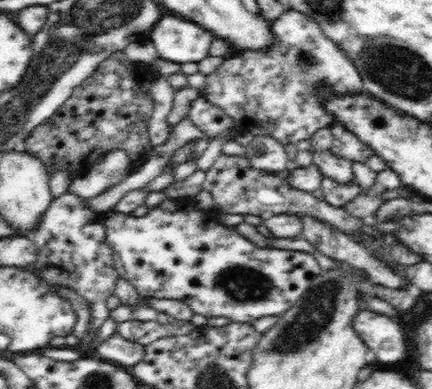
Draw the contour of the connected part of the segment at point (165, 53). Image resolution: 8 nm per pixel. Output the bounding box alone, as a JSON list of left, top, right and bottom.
[147,13,215,65]

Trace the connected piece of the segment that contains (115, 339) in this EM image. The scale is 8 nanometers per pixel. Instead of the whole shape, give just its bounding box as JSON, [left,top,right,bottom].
[94,331,144,368]

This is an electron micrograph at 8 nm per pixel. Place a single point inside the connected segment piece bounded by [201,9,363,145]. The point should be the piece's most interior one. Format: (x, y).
(272, 93)

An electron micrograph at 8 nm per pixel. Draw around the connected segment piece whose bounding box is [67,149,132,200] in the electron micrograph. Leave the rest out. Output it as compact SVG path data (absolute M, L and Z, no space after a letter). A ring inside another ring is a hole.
M112 150L94 162L86 174L71 181L67 191L90 200L102 194L105 188L122 182L127 177L125 172L129 170L131 162L126 150Z

